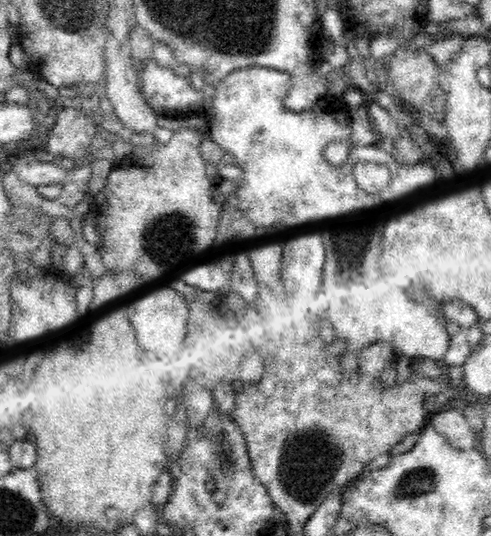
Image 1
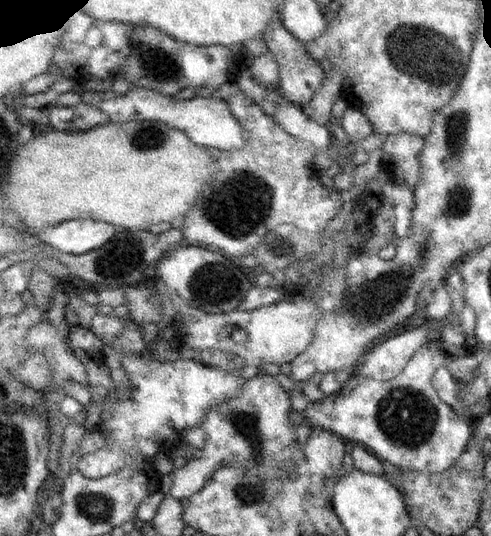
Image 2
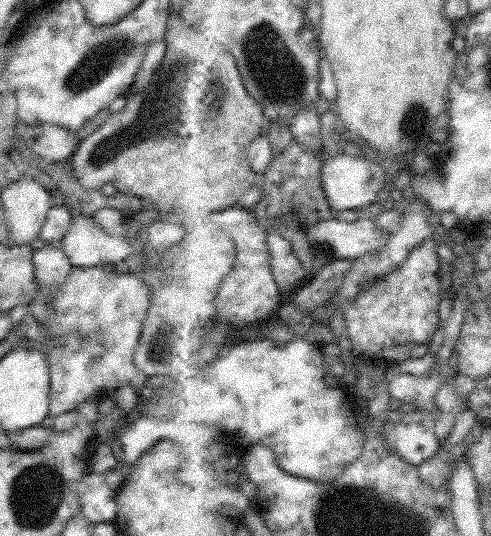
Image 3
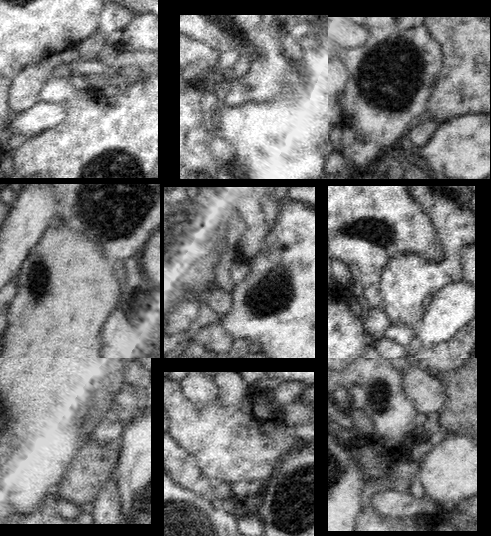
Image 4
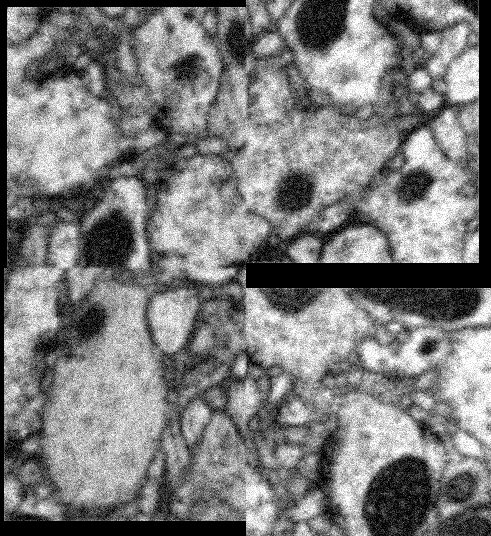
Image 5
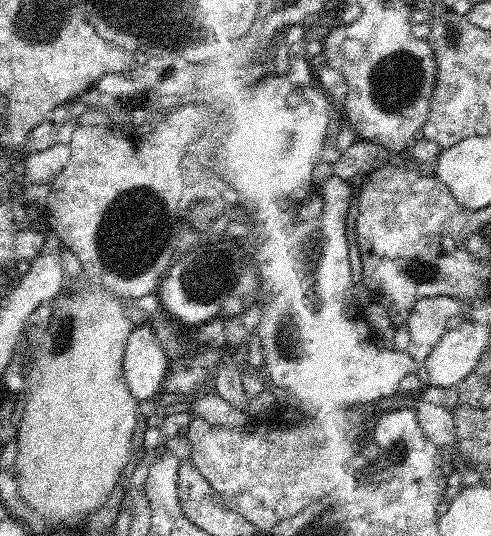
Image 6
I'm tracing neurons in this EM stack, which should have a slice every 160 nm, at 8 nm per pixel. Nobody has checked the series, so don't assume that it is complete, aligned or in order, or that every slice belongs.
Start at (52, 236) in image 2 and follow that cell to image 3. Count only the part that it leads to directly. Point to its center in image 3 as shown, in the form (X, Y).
(347, 181)

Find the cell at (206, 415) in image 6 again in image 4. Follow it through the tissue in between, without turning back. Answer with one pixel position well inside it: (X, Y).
(200, 387)

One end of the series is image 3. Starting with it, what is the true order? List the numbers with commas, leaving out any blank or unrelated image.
3, 1, 5, 6, 4, 2

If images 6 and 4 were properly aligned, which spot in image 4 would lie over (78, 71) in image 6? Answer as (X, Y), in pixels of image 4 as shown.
(51, 32)

